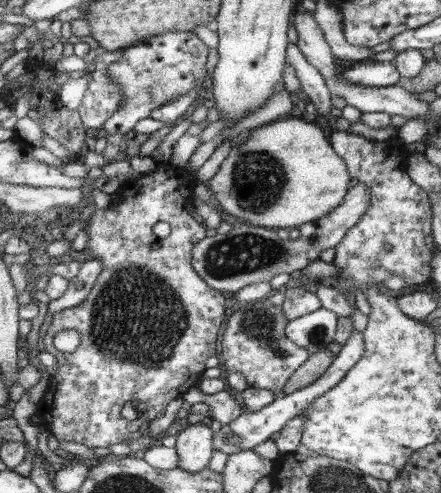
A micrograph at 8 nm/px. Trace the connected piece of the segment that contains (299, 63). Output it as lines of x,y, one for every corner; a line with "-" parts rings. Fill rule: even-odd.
296,43
289,44
288,57
290,64
296,69
296,76
301,82
303,95
306,95
309,102
312,102
317,108
317,116
329,119
331,117
330,109
333,107
330,101
332,92
326,84
324,75
320,74
320,71
306,60

